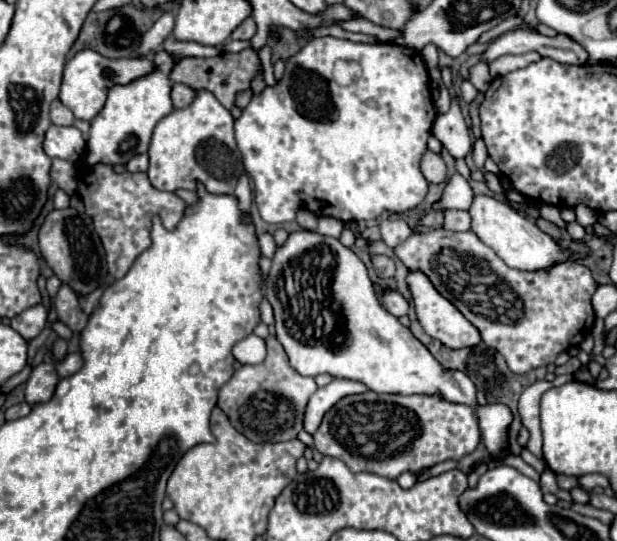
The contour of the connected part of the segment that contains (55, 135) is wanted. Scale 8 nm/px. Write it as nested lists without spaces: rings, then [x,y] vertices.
[[[51,124],[49,130],[45,132],[43,150],[51,158],[75,162],[83,154],[83,148],[85,148],[85,140],[75,126],[55,126],[55,124]]]

